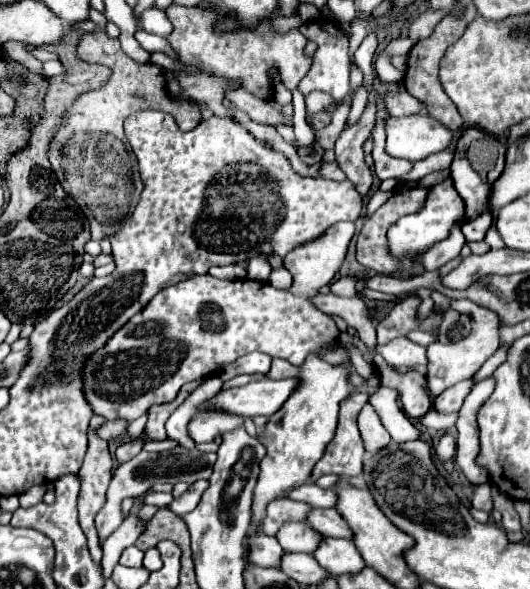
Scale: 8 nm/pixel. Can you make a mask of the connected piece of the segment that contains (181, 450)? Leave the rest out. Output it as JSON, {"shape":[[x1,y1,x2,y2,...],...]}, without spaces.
{"shape":[[175,447,171,451,163,451,163,453,151,453,151,451,141,451,139,455,135,455,131,461,121,463,117,467,117,471,113,473,111,485,107,489,107,499,103,509,99,509,95,523,97,523,97,531,99,531,99,539,105,541,125,519,123,511,121,511,121,501,125,497,139,497,145,495,155,483,195,483,197,479,209,479,213,473,213,465,215,465,217,455,215,453,201,453,197,449,185,449,185,447]]}

